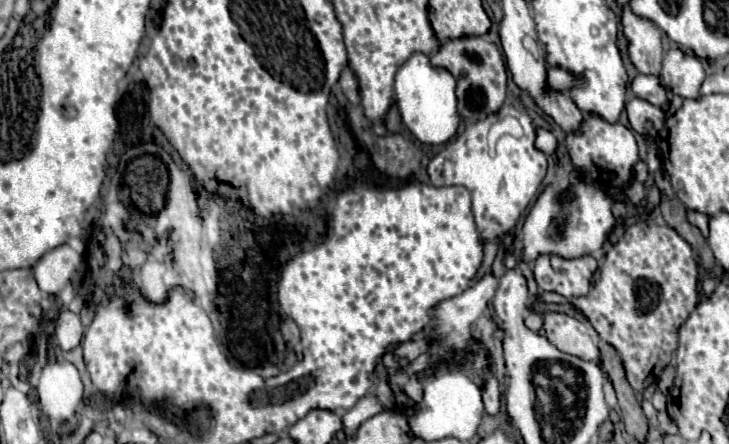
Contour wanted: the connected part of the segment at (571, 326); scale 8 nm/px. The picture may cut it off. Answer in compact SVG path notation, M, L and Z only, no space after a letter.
M560 312L544 314L544 332L546 338L562 352L598 362L598 346L592 330L578 318L564 316Z

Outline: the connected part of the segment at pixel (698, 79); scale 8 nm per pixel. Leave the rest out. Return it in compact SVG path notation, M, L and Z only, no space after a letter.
M672 48L664 54L660 82L670 92L682 98L698 98L704 78L704 68L696 56L684 54L680 48Z

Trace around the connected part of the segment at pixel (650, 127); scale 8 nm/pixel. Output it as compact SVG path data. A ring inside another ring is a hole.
M634 96L626 102L626 112L628 112L632 130L636 130L642 136L654 136L664 126L664 118L666 118L664 112L658 106L650 104L638 96Z

